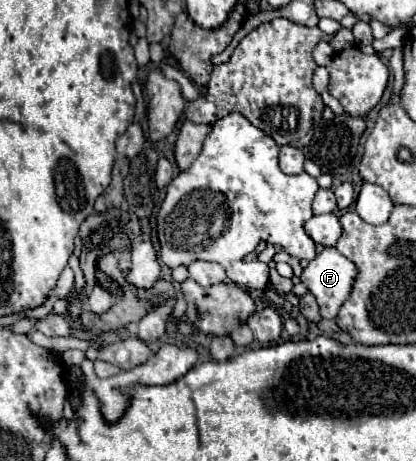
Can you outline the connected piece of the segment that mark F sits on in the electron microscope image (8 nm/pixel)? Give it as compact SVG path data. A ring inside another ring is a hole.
M325 247L303 269L301 283L315 295L323 319L335 319L343 301L351 295L357 275L357 265L351 259L335 247Z

